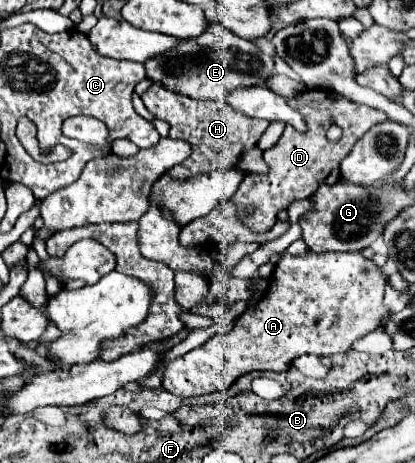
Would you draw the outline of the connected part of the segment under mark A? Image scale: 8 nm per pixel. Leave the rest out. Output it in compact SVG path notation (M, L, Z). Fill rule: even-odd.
M283 253L265 295L249 305L229 333L213 335L201 347L169 361L161 377L161 387L179 397L197 397L213 391L229 391L241 375L251 371L287 371L299 355L329 357L333 353L347 353L353 341L379 329L389 319L391 313L383 305L385 285L387 275L361 253L309 253L297 257Z

